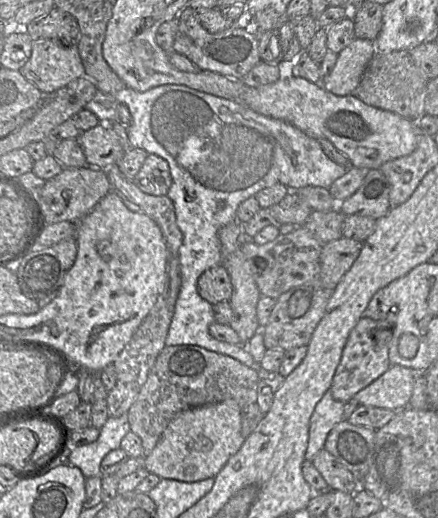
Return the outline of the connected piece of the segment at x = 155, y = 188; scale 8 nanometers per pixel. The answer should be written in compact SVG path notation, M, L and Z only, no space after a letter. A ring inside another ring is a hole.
M155 154L147 155L142 167L133 179L141 191L154 196L167 195L172 181L168 162Z

